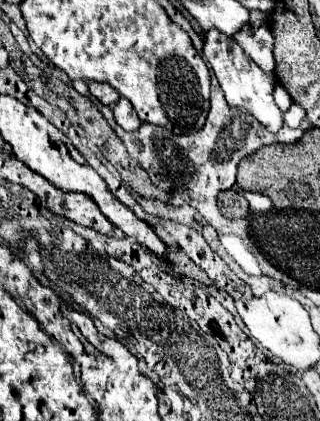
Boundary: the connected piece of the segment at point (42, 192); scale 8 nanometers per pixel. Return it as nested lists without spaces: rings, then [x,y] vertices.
[[[34,173],[34,195],[40,199],[40,203],[60,215],[66,217],[78,225],[92,227],[102,235],[114,235],[114,225],[102,215],[98,205],[82,193],[54,193],[54,187],[40,175]]]

